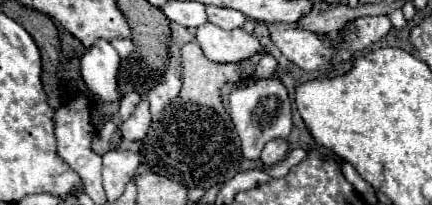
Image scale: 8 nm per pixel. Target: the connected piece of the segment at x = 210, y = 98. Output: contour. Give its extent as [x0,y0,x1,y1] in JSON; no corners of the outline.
[141,42,259,188]

